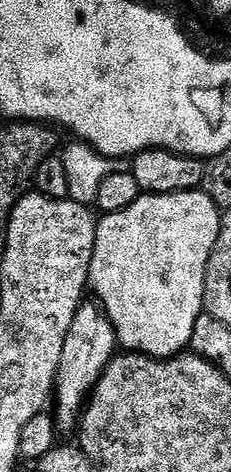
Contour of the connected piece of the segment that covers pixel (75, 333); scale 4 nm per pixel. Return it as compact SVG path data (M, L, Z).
M84 301L79 304L77 313L73 317L73 325L69 325L69 333L65 333L65 346L61 348L61 365L55 374L55 390L53 392L53 414L55 425L60 432L74 432L78 428L79 420L83 418L83 408L86 407L91 392L99 384L100 377L105 373L112 359L117 354L119 339L115 336L115 330L106 312L95 301Z

